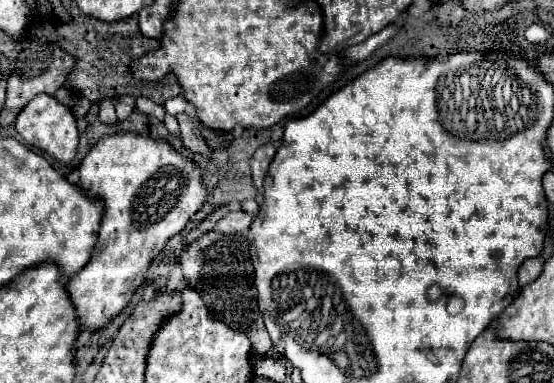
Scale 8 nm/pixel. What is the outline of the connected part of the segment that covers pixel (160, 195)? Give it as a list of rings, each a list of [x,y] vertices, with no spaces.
[[[117,132],[99,138],[99,142],[83,158],[79,172],[79,186],[85,190],[85,194],[105,202],[105,214],[101,218],[99,240],[93,256],[83,270],[69,278],[67,292],[75,302],[81,330],[99,330],[131,302],[133,292],[145,282],[151,260],[161,254],[169,238],[179,234],[201,210],[207,200],[207,186],[203,184],[203,170],[195,160],[179,154],[167,140],[157,140],[149,134],[137,132]]]

